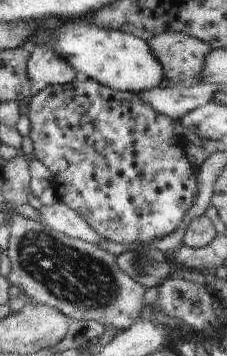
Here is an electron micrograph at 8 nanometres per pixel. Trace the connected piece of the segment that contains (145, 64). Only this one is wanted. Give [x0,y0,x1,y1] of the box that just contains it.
[27,20,166,93]

